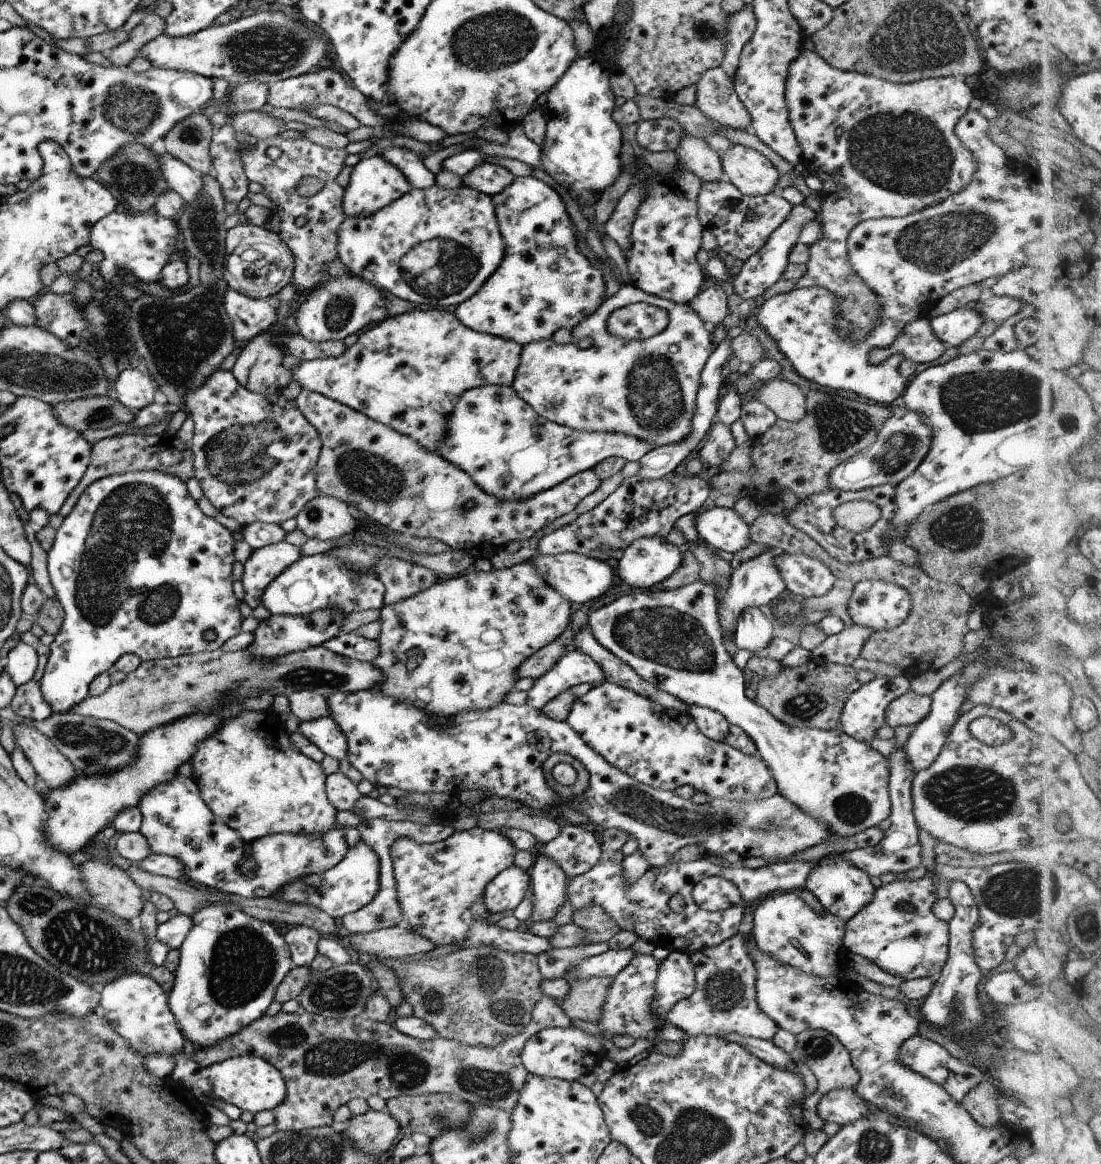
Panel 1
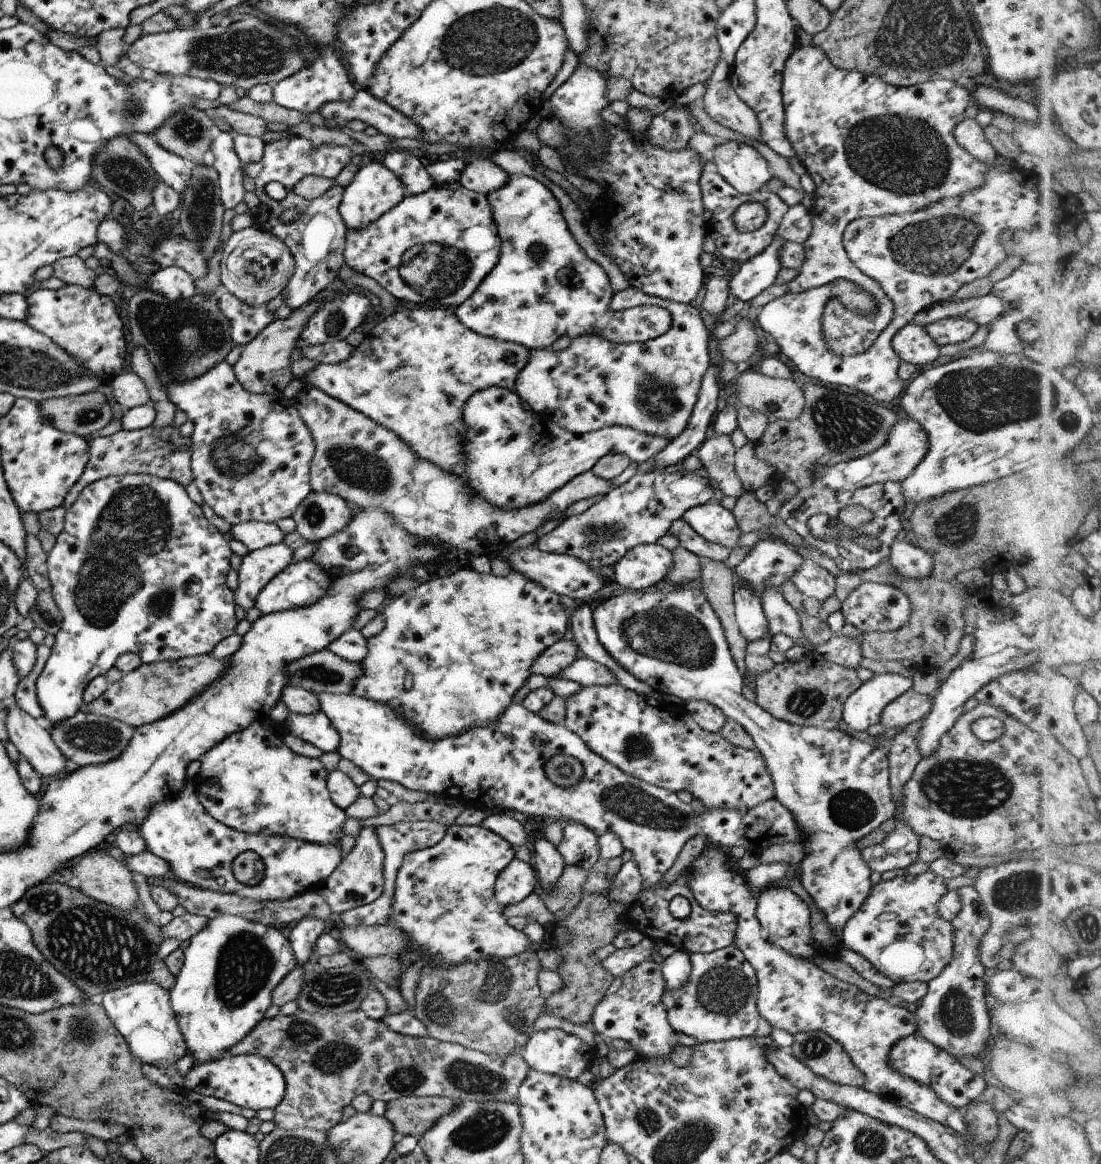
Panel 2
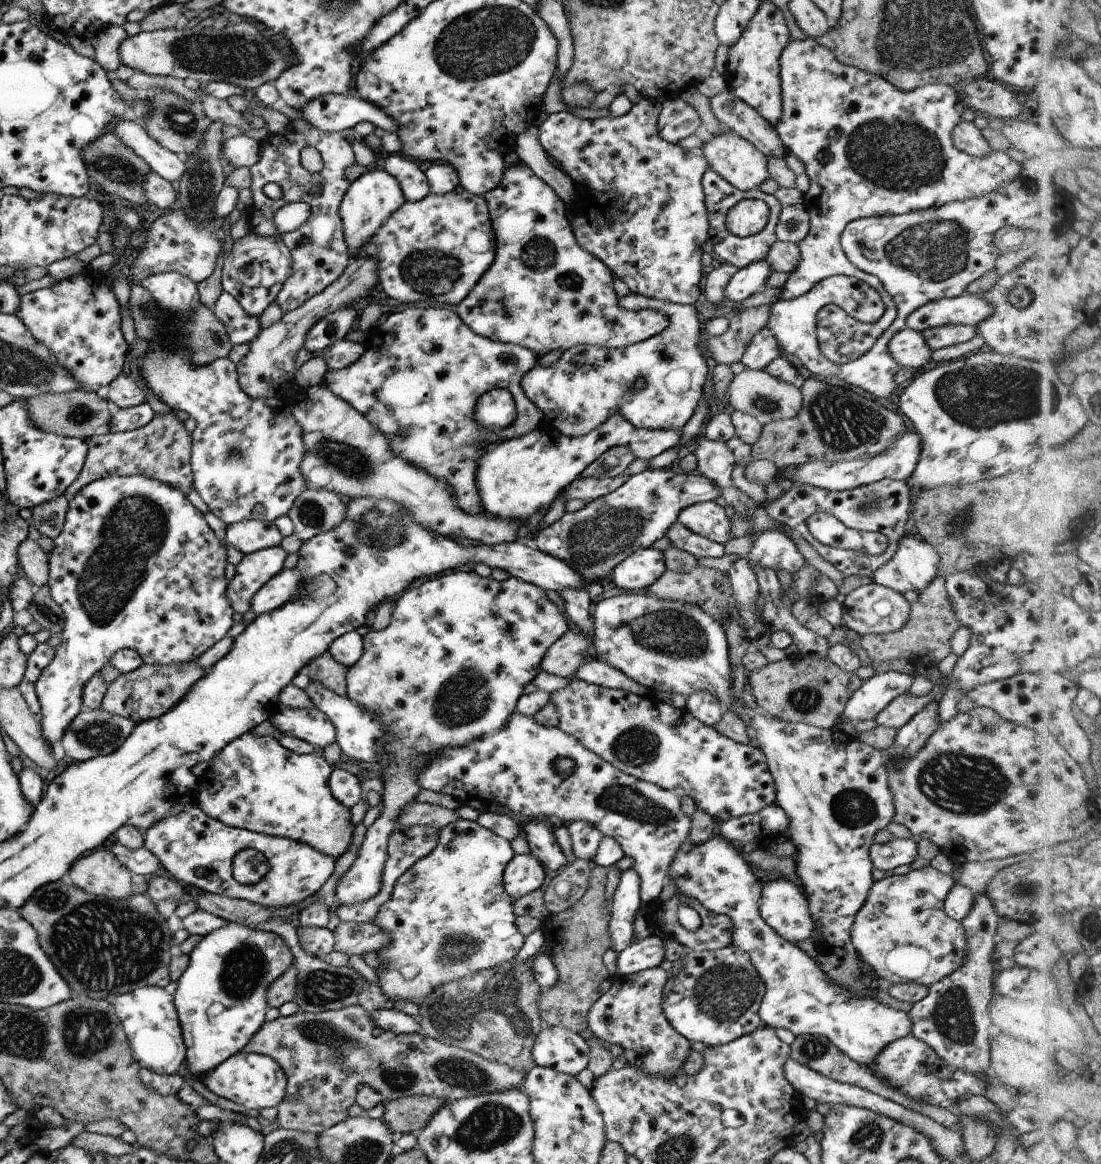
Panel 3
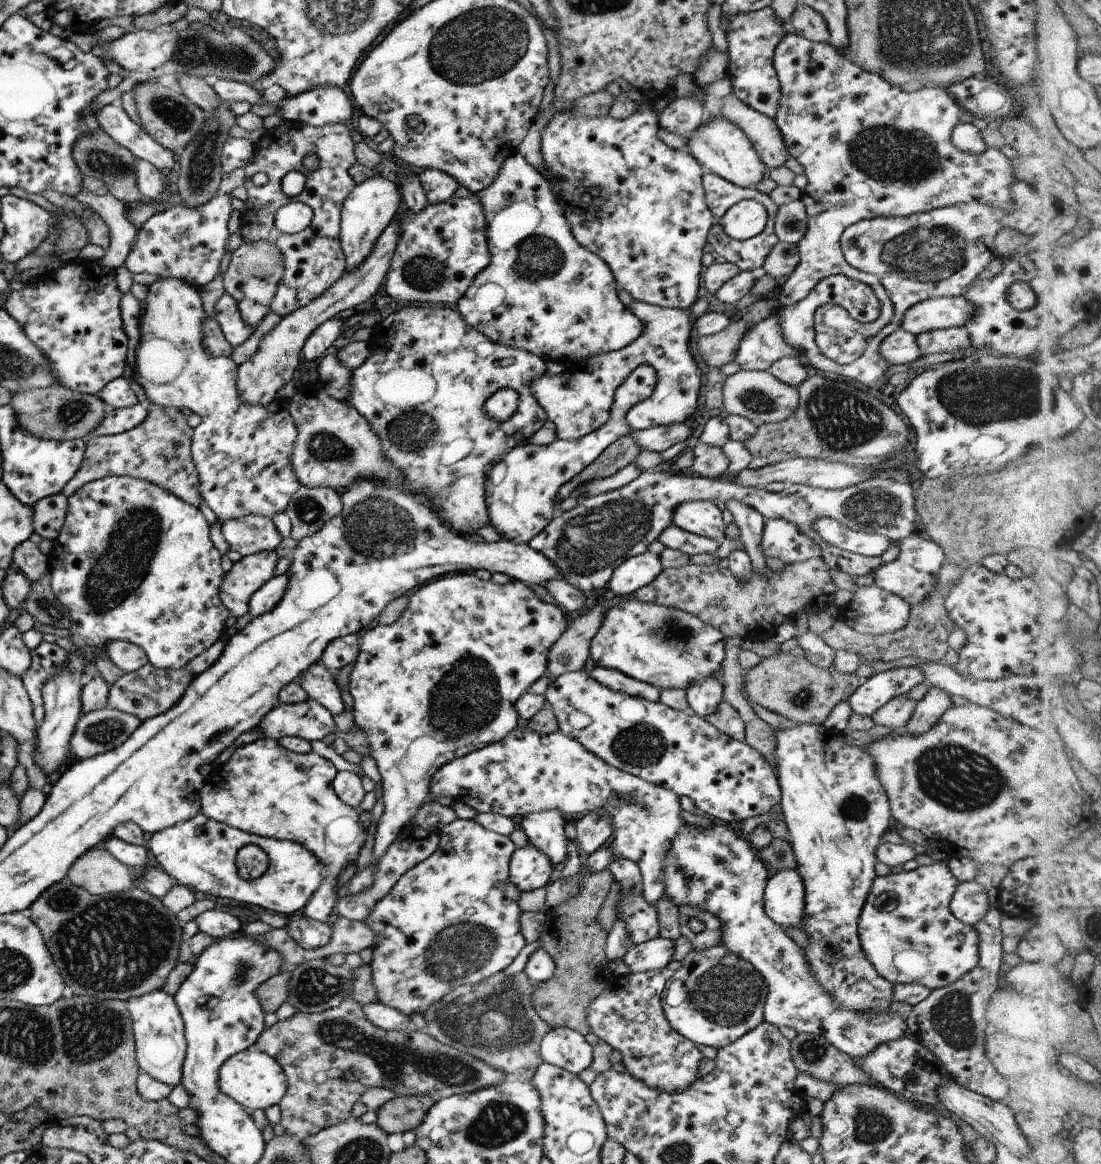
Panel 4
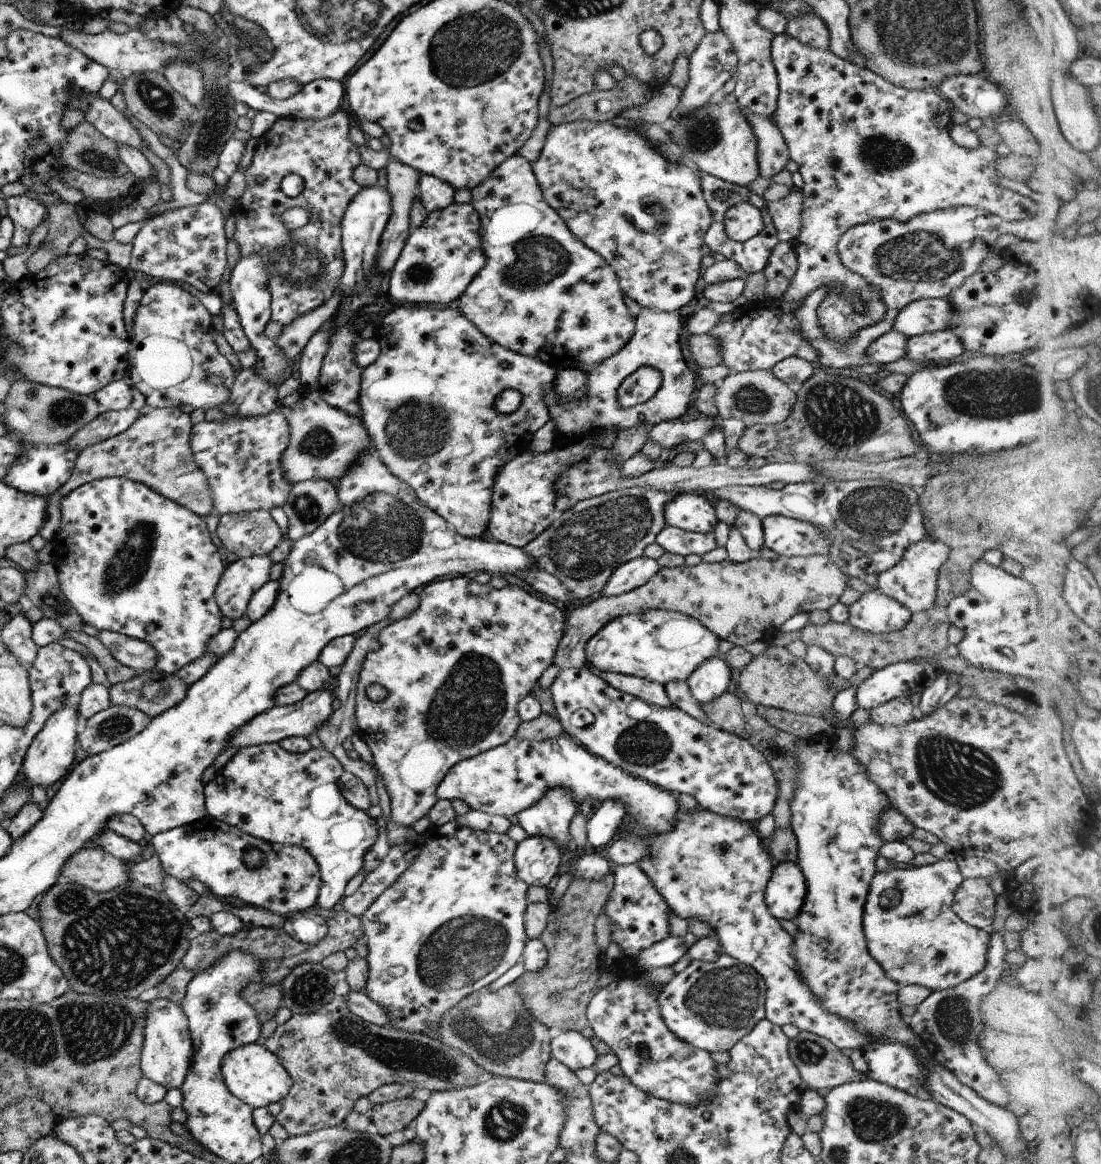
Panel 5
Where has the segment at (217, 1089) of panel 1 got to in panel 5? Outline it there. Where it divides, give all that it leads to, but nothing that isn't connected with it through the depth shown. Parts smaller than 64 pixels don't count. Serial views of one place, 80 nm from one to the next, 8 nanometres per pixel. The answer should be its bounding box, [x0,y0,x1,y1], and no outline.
[220,1041,292,1109]

